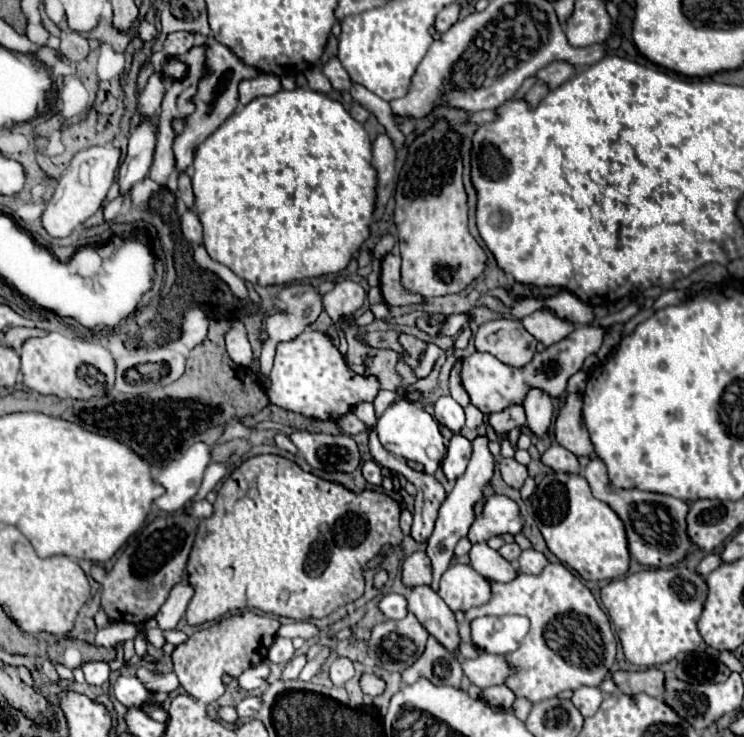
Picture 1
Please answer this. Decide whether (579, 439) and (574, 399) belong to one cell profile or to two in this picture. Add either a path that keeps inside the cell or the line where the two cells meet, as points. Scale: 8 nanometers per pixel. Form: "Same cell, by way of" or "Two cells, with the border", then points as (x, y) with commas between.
Same cell, by way of (573, 419)

